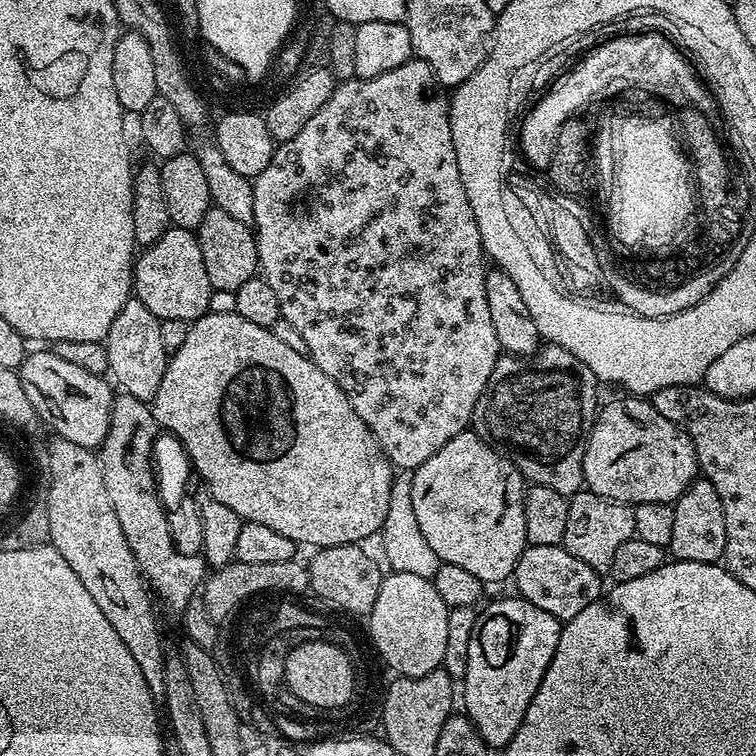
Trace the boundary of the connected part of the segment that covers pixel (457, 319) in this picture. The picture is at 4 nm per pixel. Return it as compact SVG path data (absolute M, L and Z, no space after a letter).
M419 58L407 60L394 70L386 70L386 74L378 74L378 78L366 78L365 80L353 78L337 83L336 89L332 91L328 101L320 107L318 114L314 114L314 118L310 118L310 122L306 122L306 126L294 138L283 141L273 151L270 166L266 166L266 170L262 170L262 174L258 174L252 180L251 223L254 225L256 234L258 258L260 259L259 271L264 279L270 282L274 295L278 298L282 319L290 322L290 326L294 326L294 330L298 330L298 334L302 334L302 342L306 342L308 359L313 360L318 366L318 370L322 370L322 374L326 374L346 394L350 406L354 406L354 410L358 410L358 418L362 418L362 422L366 422L366 426L374 434L384 455L387 456L391 464L400 470L415 470L418 466L422 466L422 462L426 462L426 458L438 454L438 450L442 450L442 446L446 446L446 442L450 442L450 438L454 438L471 425L472 416L478 411L479 404L476 403L479 402L480 395L488 388L488 379L491 378L492 371L496 368L496 359L502 356L498 334L494 334L494 321L490 318L490 306L486 306L486 290L484 289L486 253L478 234L478 222L474 222L474 210L470 210L470 198L466 198L466 186L462 186L462 178L458 174L458 158L454 154L454 138L448 117L449 103L449 97L446 95L445 89L437 82L434 70L430 70L428 63Z

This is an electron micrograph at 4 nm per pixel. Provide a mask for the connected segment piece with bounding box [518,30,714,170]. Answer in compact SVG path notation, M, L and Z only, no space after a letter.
M624 30L620 32L621 36L605 35L602 38L602 48L592 58L588 58L576 72L573 64L569 63L561 76L553 82L552 89L536 105L533 103L527 109L518 124L518 148L524 151L533 169L539 170L548 164L550 134L560 125L560 120L564 120L568 112L576 112L580 104L599 105L603 96L616 96L631 88L641 88L644 92L653 92L676 104L693 104L697 113L711 113L714 101L705 81L700 76L701 81L696 77L691 62L680 53L679 46L666 33L650 31Z

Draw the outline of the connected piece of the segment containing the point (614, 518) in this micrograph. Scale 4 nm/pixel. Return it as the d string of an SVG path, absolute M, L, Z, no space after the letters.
M581 490L569 499L562 547L574 554L578 562L586 562L586 566L594 571L601 574L611 573L618 546L622 546L622 542L634 535L634 514L629 505L620 504L617 500L607 500L587 490Z

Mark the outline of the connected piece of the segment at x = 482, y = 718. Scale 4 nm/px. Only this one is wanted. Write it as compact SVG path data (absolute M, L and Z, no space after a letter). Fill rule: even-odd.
M519 594L511 595L493 604L485 603L479 609L462 681L463 711L492 750L502 750L514 738L554 658L554 650L558 650L562 627L554 614L538 610L538 606L526 602Z

